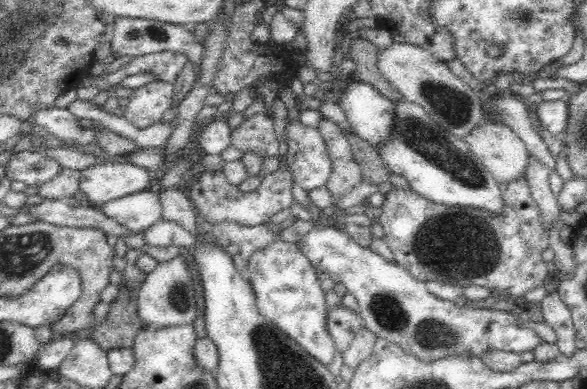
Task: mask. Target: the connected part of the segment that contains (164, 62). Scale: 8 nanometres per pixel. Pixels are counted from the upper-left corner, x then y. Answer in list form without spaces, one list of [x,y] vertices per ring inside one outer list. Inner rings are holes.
[[[163,51],[132,58],[129,63],[115,72],[103,72],[102,75],[112,86],[121,83],[125,77],[142,71],[153,73],[156,80],[174,83],[186,61],[188,58],[184,53]]]

